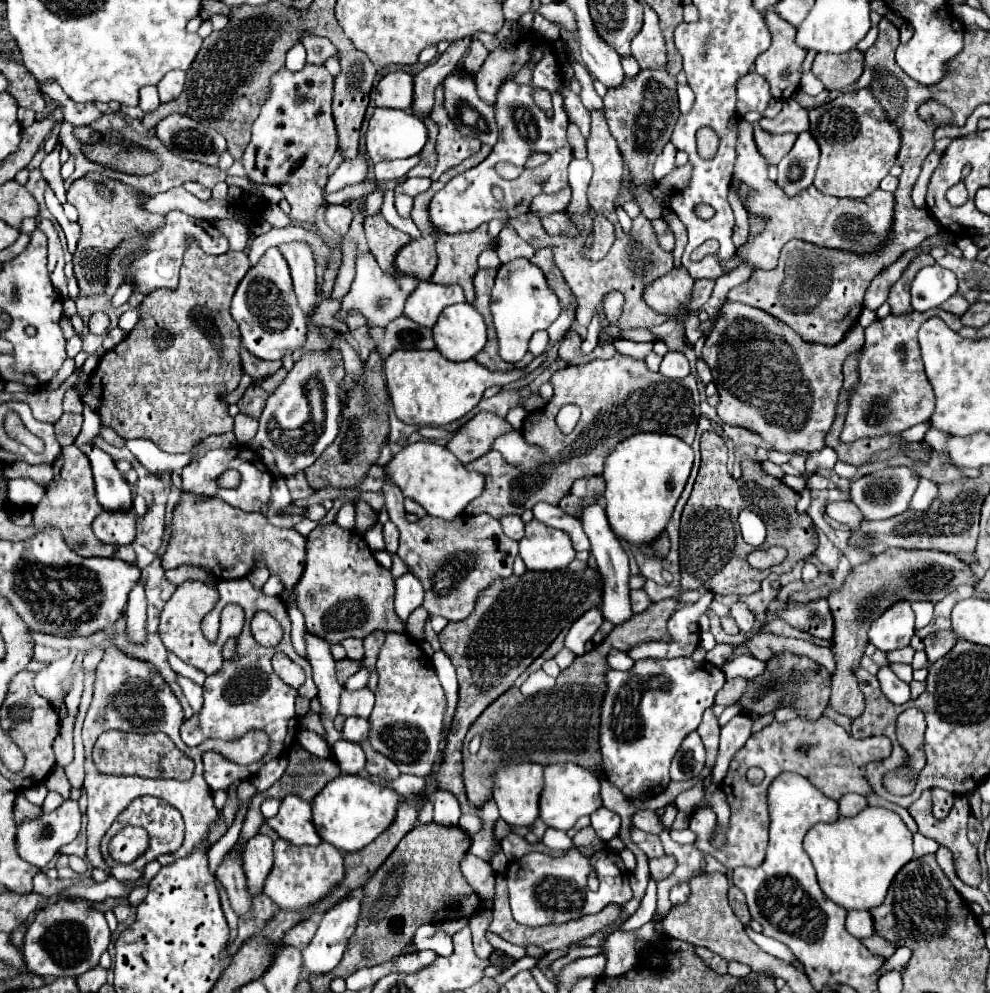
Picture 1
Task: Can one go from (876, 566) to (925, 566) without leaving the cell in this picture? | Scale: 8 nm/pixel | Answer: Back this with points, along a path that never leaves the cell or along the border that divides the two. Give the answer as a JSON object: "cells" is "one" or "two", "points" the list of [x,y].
{"cells":"one","points":[[901,566]]}

